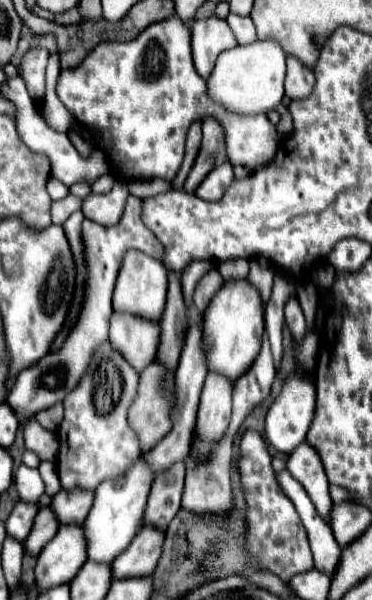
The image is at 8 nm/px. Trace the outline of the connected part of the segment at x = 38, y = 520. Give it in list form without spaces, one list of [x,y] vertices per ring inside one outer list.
[[[43,506],[39,510],[39,514],[35,516],[35,526],[31,528],[31,534],[27,536],[27,542],[23,542],[25,554],[37,556],[41,552],[41,548],[57,534],[59,530],[59,522],[53,514],[53,510],[49,506]]]

